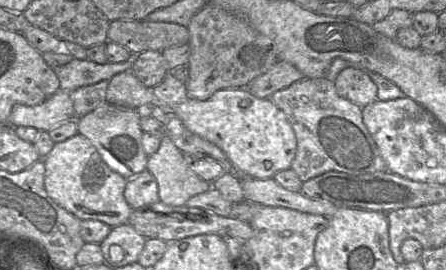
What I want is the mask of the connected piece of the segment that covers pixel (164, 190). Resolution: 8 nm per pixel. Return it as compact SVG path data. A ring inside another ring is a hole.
M164 136L157 151L148 156L146 169L157 182L159 201L166 205L185 205L192 196L212 188L210 182L189 169L184 154L168 136Z

